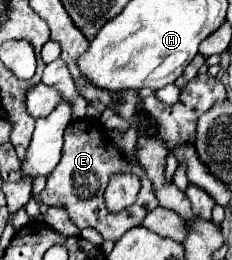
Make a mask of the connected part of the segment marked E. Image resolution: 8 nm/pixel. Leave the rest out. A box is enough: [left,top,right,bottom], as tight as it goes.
[39,118,159,242]

